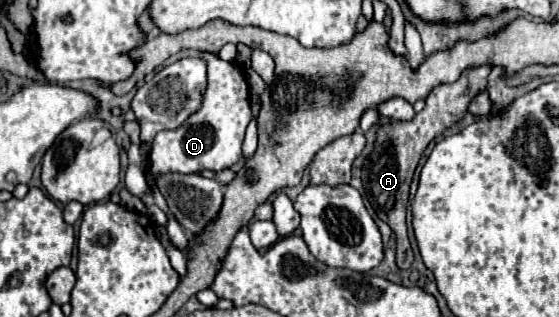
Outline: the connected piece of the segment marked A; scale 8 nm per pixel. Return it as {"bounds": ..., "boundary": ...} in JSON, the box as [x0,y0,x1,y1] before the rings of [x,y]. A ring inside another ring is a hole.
{"bounds":[361,65,491,269],"boundary":[[[491,65],[469,67],[469,69],[463,71],[463,75],[457,81],[437,85],[429,93],[425,109],[421,113],[417,113],[411,121],[407,121],[407,123],[405,121],[389,121],[389,123],[377,127],[375,145],[373,145],[373,151],[369,153],[369,157],[363,163],[361,181],[363,181],[365,197],[373,205],[377,217],[383,219],[385,223],[389,223],[389,227],[395,233],[399,269],[409,269],[409,265],[413,261],[413,251],[411,251],[411,245],[409,245],[407,225],[405,225],[405,211],[407,211],[409,185],[411,185],[415,167],[417,167],[423,151],[427,149],[427,145],[437,135],[441,135],[447,127],[457,123],[465,115],[471,99],[485,89],[489,71],[491,71]]]}

